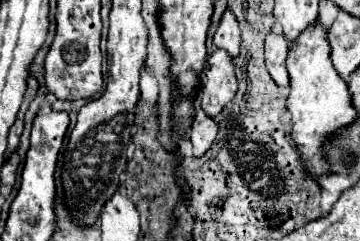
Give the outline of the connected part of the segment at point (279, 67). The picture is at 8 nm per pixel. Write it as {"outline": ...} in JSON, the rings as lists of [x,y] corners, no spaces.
{"outline":[[[270,31],[266,35],[266,67],[278,85],[288,85],[286,55],[288,55],[288,39],[284,37],[284,33]]]}

